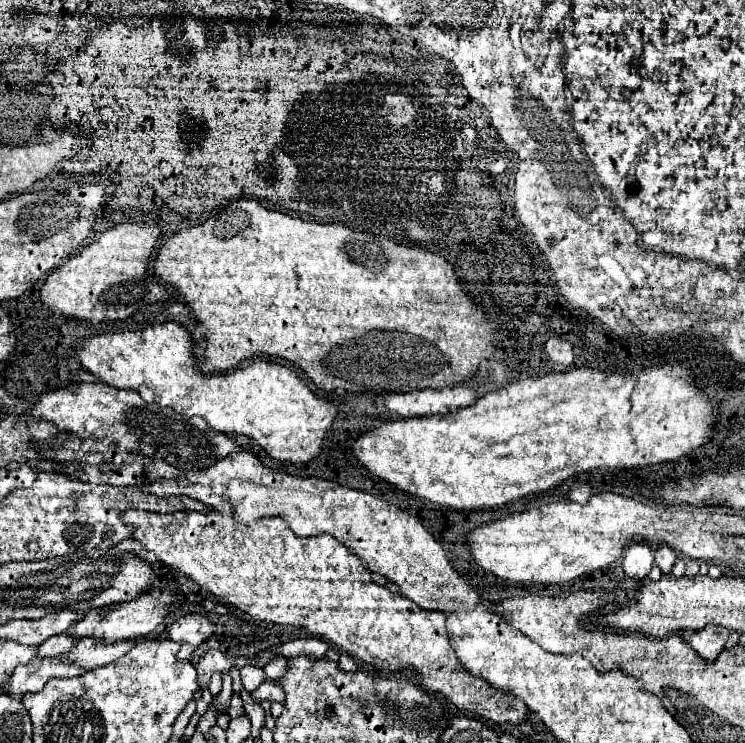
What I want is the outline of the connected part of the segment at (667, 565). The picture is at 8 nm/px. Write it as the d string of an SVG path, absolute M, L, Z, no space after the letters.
M666 545L658 547L654 551L654 557L656 557L656 565L662 569L662 573L670 573L672 571L672 567L676 563L676 553L670 547L666 547Z

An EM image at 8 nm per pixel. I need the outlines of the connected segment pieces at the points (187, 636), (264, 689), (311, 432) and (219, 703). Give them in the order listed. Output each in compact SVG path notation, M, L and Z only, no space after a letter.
M184 615L176 623L172 623L168 631L168 639L180 643L180 659L188 659L188 655L204 641L216 635L216 623L212 623L204 615Z
M264 681L254 693L252 693L252 701L256 705L260 705L262 701L284 701L284 691L276 685L272 685L272 681Z
M164 321L156 325L148 325L140 331L120 331L120 333L102 333L88 339L82 339L76 345L76 357L86 371L96 375L100 381L118 387L118 389L134 389L148 403L156 403L160 407L172 407L182 417L200 415L208 421L208 425L216 431L224 433L242 433L254 439L270 457L278 461L304 463L314 459L326 437L330 423L336 417L336 407L328 401L316 397L304 381L288 367L278 363L254 361L248 367L226 371L226 373L202 373L194 355L194 339L188 329L174 321Z
M224 671L222 673L222 679L223 679L223 685L222 685L222 692L213 698L210 708L214 707L218 710L221 708L224 710L227 710L230 705L230 699L233 693L233 688L232 688L232 678L230 676L230 673L228 671Z

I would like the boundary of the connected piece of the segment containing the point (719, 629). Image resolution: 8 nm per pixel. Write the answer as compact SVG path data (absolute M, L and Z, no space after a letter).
M707 625L702 631L694 631L690 637L690 645L694 647L694 651L708 659L714 661L726 645L728 641L729 630L722 626Z

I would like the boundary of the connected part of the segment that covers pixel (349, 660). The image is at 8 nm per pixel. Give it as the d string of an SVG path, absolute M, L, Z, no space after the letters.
M342 655L338 663L340 663L340 669L342 669L342 671L346 671L346 673L350 673L350 671L360 671L360 669L364 669L364 665L362 665L360 661L356 661L354 657L350 657L350 655Z

